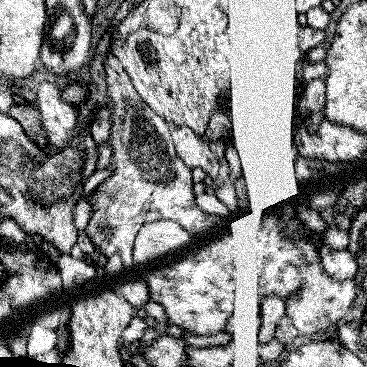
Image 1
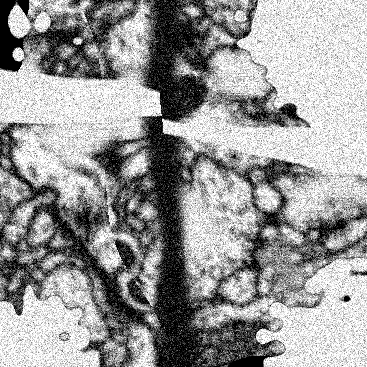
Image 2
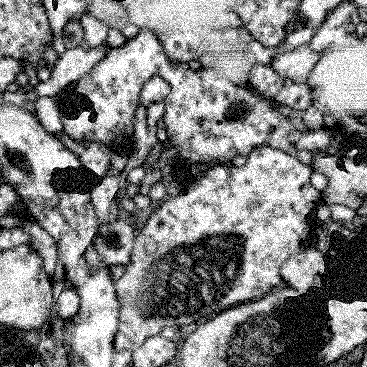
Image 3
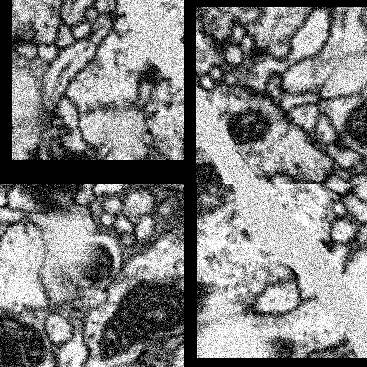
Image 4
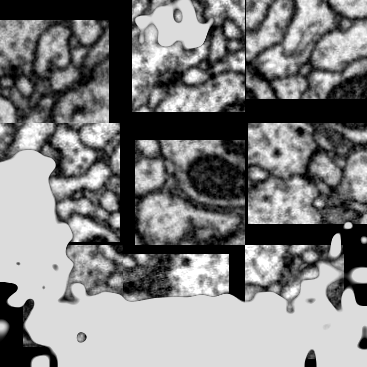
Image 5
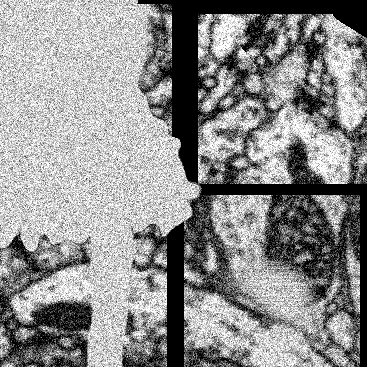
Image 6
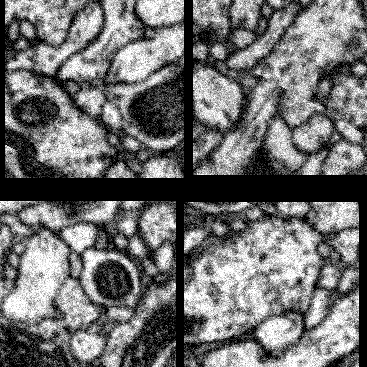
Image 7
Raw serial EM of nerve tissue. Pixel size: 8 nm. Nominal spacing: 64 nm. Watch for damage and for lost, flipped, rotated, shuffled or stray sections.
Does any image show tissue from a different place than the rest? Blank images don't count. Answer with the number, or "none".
1

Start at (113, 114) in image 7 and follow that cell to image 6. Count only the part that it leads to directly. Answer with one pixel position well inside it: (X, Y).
(255, 84)

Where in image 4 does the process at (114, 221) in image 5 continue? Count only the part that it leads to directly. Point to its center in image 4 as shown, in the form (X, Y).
(123, 226)

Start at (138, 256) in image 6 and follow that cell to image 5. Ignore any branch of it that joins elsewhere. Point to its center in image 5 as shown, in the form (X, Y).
(97, 136)

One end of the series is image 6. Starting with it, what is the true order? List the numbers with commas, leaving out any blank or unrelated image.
6, 3, 2, 4, 7, 5

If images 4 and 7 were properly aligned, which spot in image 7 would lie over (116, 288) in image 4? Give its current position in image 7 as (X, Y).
(138, 304)

